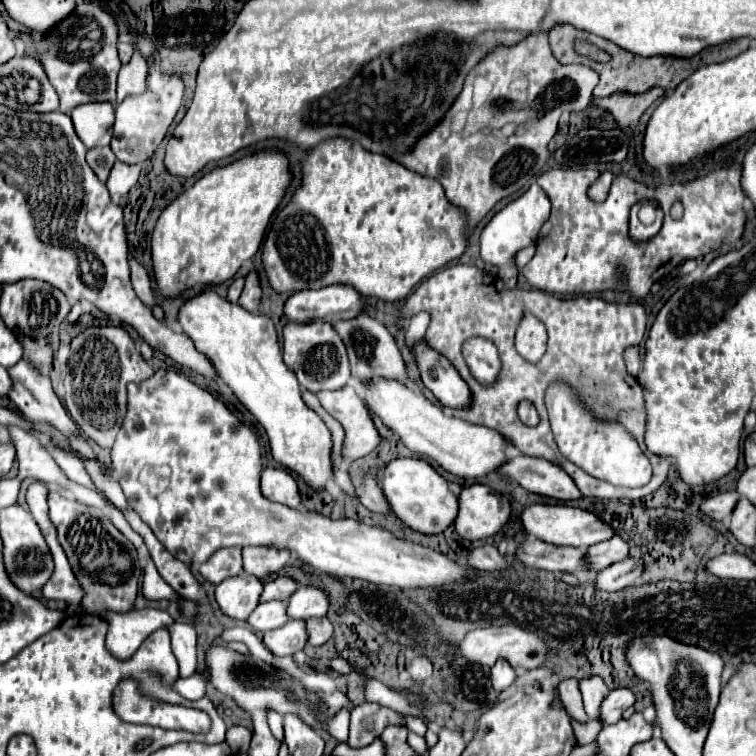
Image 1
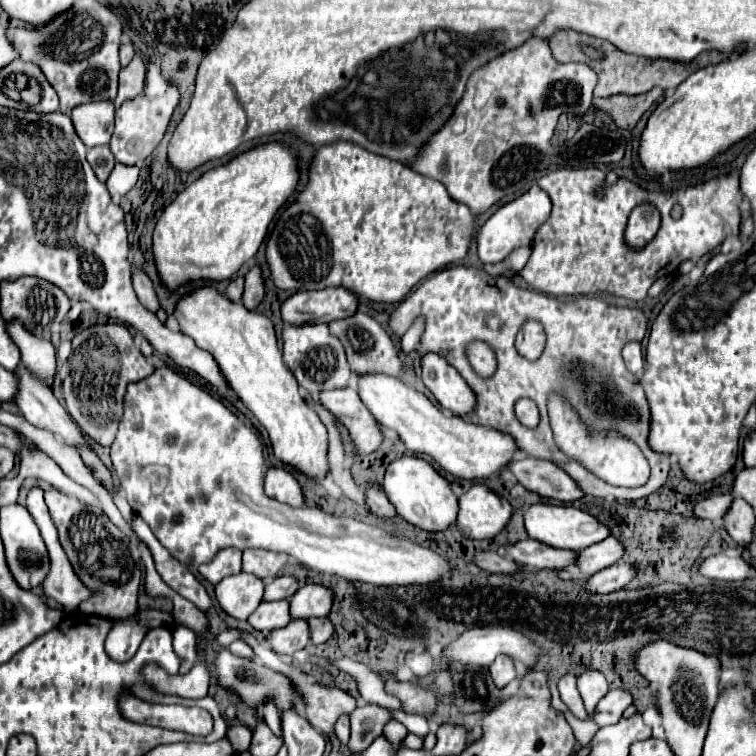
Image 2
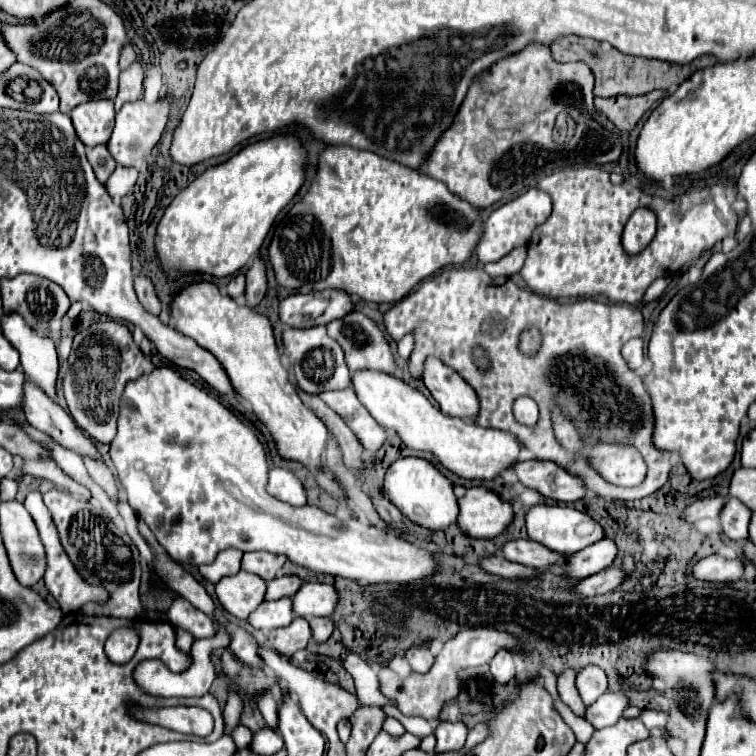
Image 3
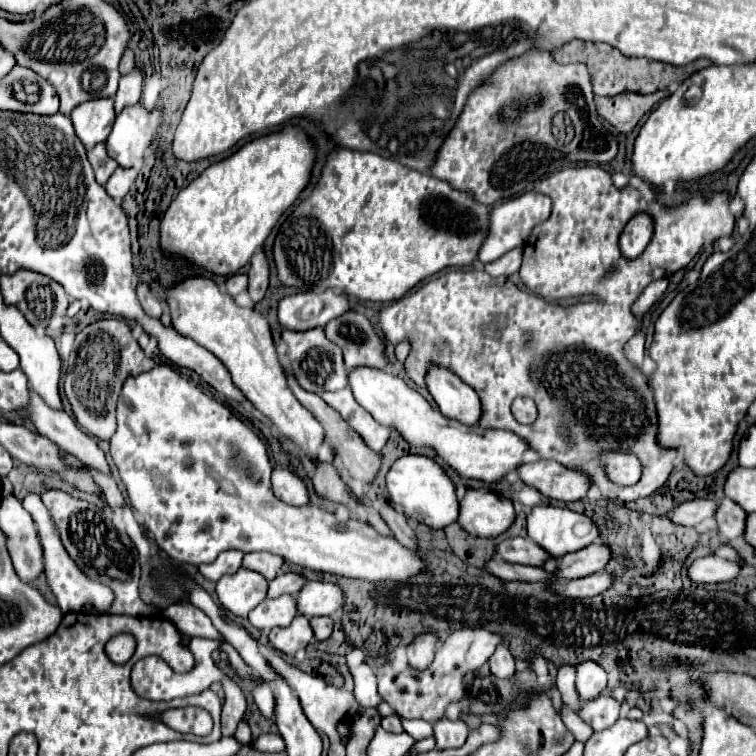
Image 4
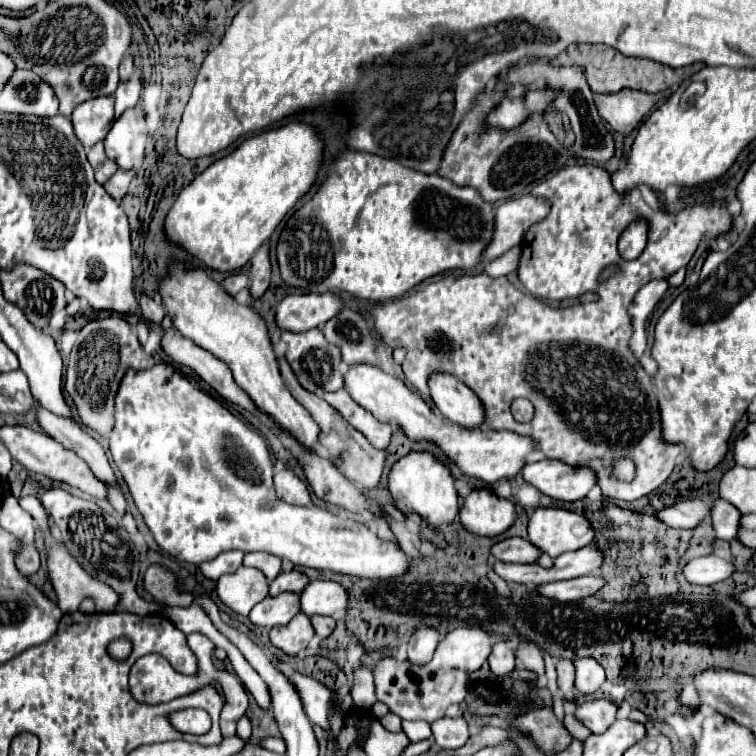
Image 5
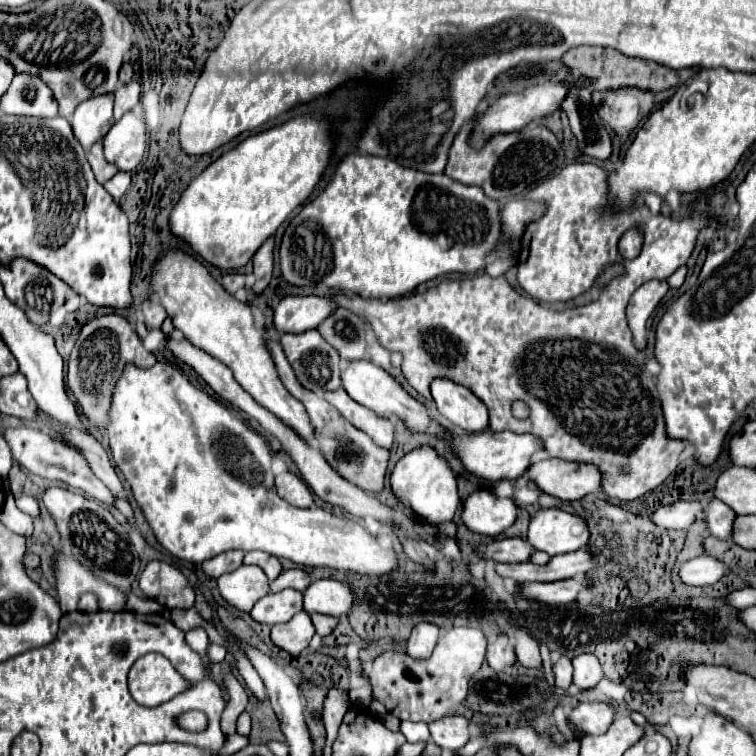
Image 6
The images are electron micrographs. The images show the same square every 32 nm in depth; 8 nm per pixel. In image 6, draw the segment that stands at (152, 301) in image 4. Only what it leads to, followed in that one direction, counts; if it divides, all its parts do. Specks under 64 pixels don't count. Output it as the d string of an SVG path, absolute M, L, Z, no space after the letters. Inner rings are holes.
M146 300L142 308L144 308L146 328L148 328L148 330L156 330L156 328L160 328L162 322L166 320L166 312L164 312L164 308L162 308L158 302L150 302L150 300Z

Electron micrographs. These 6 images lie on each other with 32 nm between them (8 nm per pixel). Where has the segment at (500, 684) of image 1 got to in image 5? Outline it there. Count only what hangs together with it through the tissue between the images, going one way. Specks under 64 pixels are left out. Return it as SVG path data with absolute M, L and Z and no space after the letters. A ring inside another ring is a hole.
M498 640L492 644L492 652L488 656L488 664L492 668L494 674L498 676L504 676L508 672L514 670L514 664L516 664L516 656L514 656L514 650L510 648L508 640Z

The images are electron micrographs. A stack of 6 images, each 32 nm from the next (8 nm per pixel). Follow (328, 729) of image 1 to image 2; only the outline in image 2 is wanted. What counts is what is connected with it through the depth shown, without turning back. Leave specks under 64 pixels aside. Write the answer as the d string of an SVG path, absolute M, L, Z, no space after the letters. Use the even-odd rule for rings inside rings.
M340 716L338 722L336 722L336 726L334 726L334 730L336 730L336 736L340 738L340 742L346 744L348 738L350 738L350 722L348 722L348 716Z

